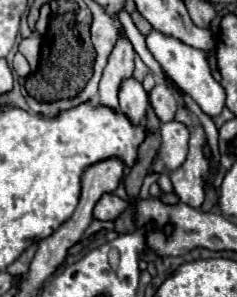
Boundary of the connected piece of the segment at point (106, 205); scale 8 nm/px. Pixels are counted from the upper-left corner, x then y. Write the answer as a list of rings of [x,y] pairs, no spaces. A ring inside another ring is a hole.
[[[112,192],[112,194],[104,194],[104,198],[100,198],[100,202],[96,202],[96,210],[92,214],[100,222],[106,222],[106,220],[114,222],[128,208],[130,208],[130,202],[120,198],[116,192]]]

